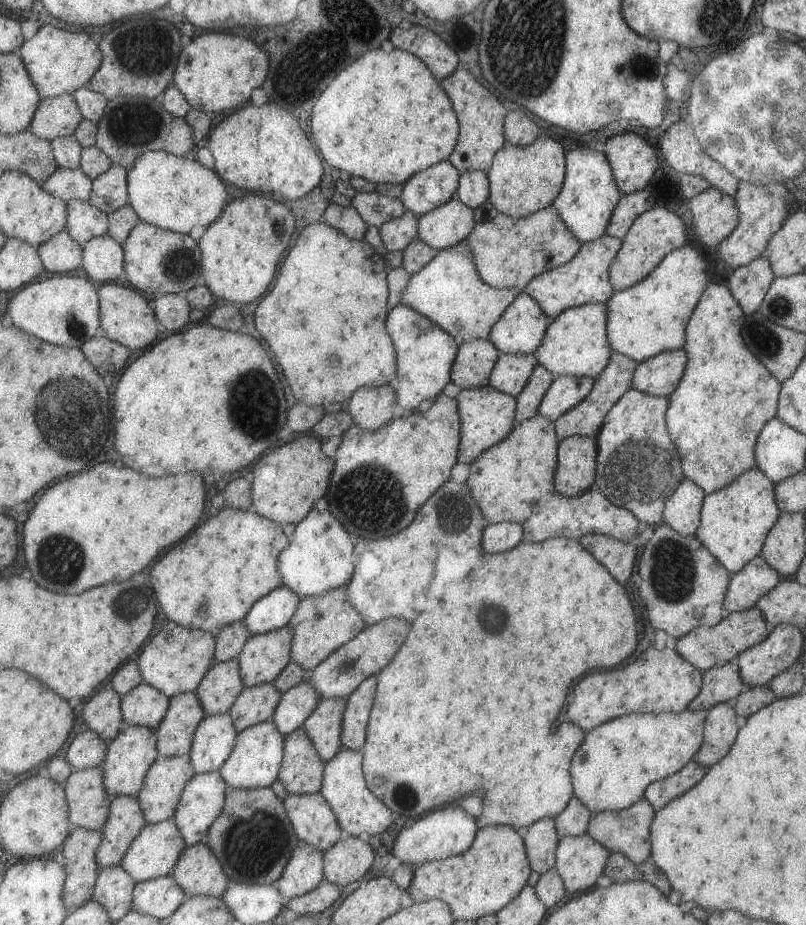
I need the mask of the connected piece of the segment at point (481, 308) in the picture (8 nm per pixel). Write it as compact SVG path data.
M465 239L457 246L440 250L438 255L423 270L412 275L402 302L435 321L441 328L451 333L451 336L454 336L461 346L467 341L490 338L491 327L498 322L502 312L514 302L518 294L519 290L515 287L493 288L482 279L470 242Z

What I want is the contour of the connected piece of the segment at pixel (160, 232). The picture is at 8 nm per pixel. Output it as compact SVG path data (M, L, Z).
M143 221L133 228L124 245L127 279L132 287L155 300L159 295L186 294L202 277L202 249L188 233L177 233Z

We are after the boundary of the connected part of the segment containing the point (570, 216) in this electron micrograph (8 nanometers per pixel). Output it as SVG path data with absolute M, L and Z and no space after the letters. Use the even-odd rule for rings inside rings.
M579 146L564 152L564 181L552 205L571 234L578 241L592 241L605 235L611 213L623 194L616 185L604 153Z

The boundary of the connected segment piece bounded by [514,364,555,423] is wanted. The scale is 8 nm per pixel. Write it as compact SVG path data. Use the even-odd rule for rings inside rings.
M537 364L530 380L523 387L521 394L516 396L517 410L514 412L515 422L523 422L538 414L538 406L542 402L543 395L554 382L554 375L543 366Z

